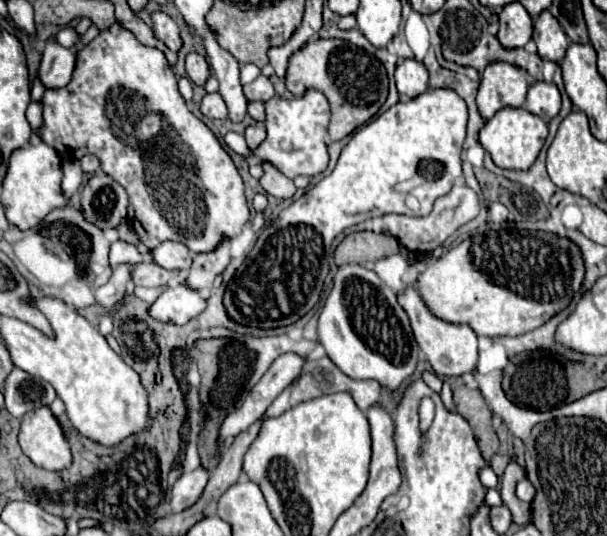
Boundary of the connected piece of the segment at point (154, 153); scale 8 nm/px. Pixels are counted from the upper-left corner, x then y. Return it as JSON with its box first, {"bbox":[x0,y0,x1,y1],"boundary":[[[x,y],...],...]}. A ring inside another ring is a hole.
{"bbox":[42,23,250,253],"boundary":[[[118,23],[102,31],[80,51],[72,81],[64,89],[48,89],[42,105],[42,141],[58,149],[62,157],[80,159],[86,153],[92,153],[100,159],[100,169],[116,179],[130,195],[128,221],[148,249],[154,249],[164,241],[180,241],[190,249],[190,253],[208,253],[216,249],[220,241],[234,239],[248,223],[250,209],[242,177],[214,133],[186,109],[178,91],[176,73],[168,65],[164,53],[142,45]],[[176,145],[188,147],[192,155],[188,161],[190,165],[176,163],[176,159],[182,159]]]}

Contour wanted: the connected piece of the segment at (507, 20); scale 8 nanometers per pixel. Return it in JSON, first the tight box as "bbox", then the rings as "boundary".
{"bbox":[496,1,532,49],"boundary":[[[518,1],[502,7],[498,23],[500,29],[496,37],[504,49],[524,47],[532,39],[532,17]]]}

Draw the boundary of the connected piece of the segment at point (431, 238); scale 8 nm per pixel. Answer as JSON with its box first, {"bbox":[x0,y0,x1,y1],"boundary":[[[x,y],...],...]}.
{"bbox":[382,183,480,253],"boundary":[[[456,183],[450,193],[436,199],[432,213],[426,215],[426,217],[408,217],[408,215],[394,215],[394,213],[384,215],[382,217],[382,221],[384,221],[382,233],[394,237],[400,245],[404,245],[410,251],[418,249],[418,251],[428,253],[428,251],[434,251],[436,247],[440,247],[458,227],[472,221],[478,215],[478,209],[480,209],[478,195],[468,185]]]}

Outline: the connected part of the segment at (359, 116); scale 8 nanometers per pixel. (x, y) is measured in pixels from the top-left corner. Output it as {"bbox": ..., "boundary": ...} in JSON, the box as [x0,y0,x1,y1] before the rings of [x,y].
{"bbox":[286,39,388,141],"boundary":[[[312,39],[304,51],[292,55],[286,71],[286,87],[302,97],[308,89],[316,89],[330,101],[330,139],[340,141],[356,127],[372,119],[388,97],[388,77],[384,65],[370,53],[342,39]]]}

